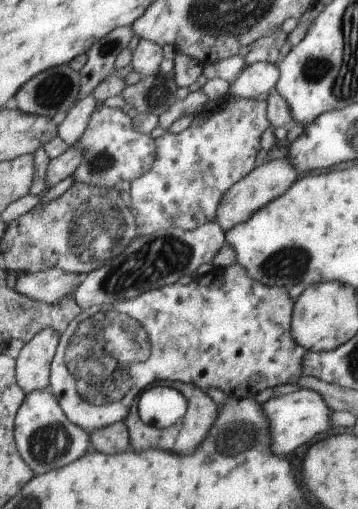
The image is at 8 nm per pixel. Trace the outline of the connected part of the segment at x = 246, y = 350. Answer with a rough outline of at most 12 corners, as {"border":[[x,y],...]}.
{"border":[[236,261],[82,310],[48,390],[90,433],[155,384],[304,376],[283,286]]}

